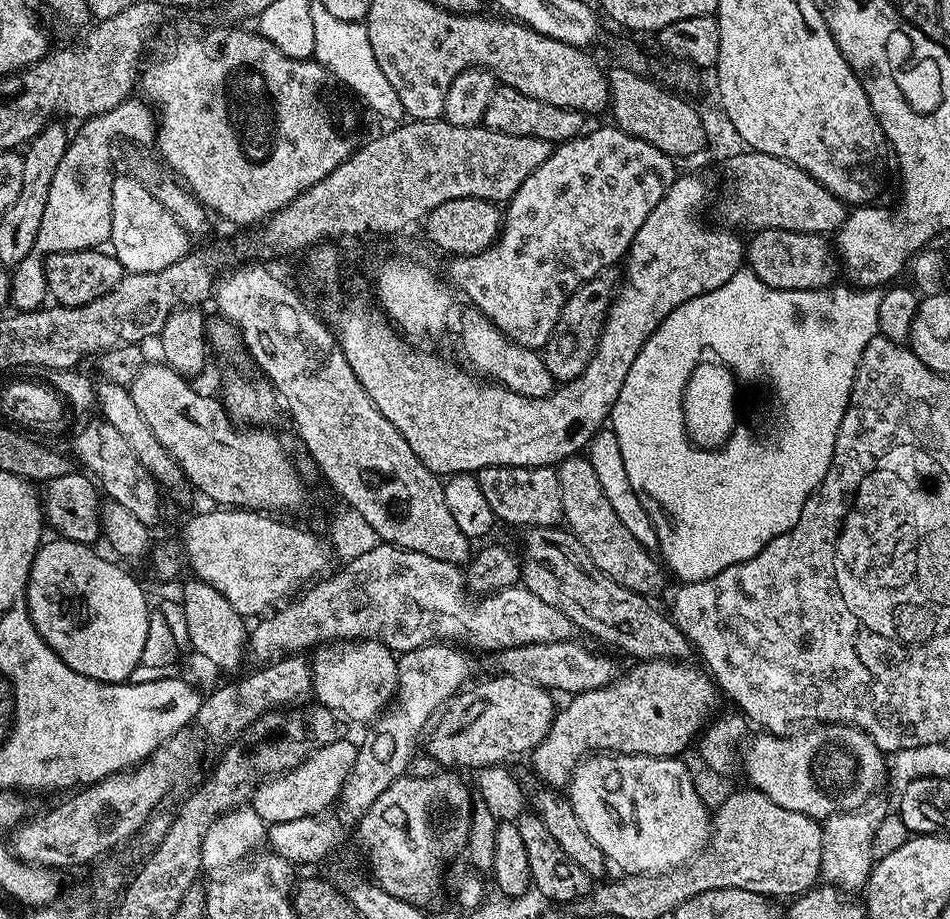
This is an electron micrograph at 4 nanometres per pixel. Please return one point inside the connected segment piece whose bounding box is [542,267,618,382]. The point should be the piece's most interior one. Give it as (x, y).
(570, 346)

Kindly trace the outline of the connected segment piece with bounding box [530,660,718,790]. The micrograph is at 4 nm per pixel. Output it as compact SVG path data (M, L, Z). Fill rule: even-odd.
M641 660L633 663L633 668L626 671L623 674L617 676L616 680L612 684L602 686L598 689L590 689L585 692L577 692L568 701L569 704L562 707L555 713L552 725L549 728L549 732L545 738L536 748L531 750L530 758L532 758L532 768L545 780L545 785L551 786L553 789L560 790L567 785L568 781L572 779L572 772L576 768L576 765L580 763L589 754L617 754L624 753L626 755L648 755L648 756L670 756L679 757L682 752L686 751L688 747L693 747L694 741L699 737L702 729L713 719L716 708L716 691L718 691L718 685L711 675L703 667L697 666L695 668L692 662L677 662L675 660Z

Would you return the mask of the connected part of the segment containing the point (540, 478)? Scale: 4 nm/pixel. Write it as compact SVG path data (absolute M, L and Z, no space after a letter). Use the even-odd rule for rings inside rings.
M483 468L475 473L482 495L490 502L490 510L497 521L508 524L524 524L534 528L551 528L564 518L562 490L558 490L556 468Z

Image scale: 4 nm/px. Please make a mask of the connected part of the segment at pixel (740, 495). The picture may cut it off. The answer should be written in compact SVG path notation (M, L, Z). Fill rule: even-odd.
M741 270L730 278L718 290L710 290L698 298L690 298L678 306L659 326L650 334L650 338L642 346L638 358L634 358L634 366L630 366L630 374L626 374L626 382L618 385L618 391L610 404L610 429L617 435L622 450L623 461L626 464L627 477L634 488L634 494L642 502L646 513L650 516L654 530L659 540L658 552L666 565L667 571L677 576L677 581L693 584L699 580L709 580L735 564L746 562L754 558L754 554L762 551L768 543L782 534L791 532L802 514L802 506L812 497L812 493L819 488L826 478L826 470L830 470L830 462L834 458L834 442L838 438L838 426L842 426L842 418L848 409L848 400L852 396L852 383L856 377L856 367L862 358L862 350L870 342L870 338L878 335L878 302L882 302L880 288L858 288L847 286L829 286L814 290L778 290L766 286L766 282L759 280L751 270ZM700 348L716 348L728 364L736 364L740 372L760 372L764 376L764 386L779 395L779 408L775 410L774 430L770 434L758 438L760 444L748 444L748 456L708 456L706 452L692 452L688 444L684 444L684 428L680 428L680 415L683 413L684 376L688 376L688 368L696 364L696 356L700 356Z

